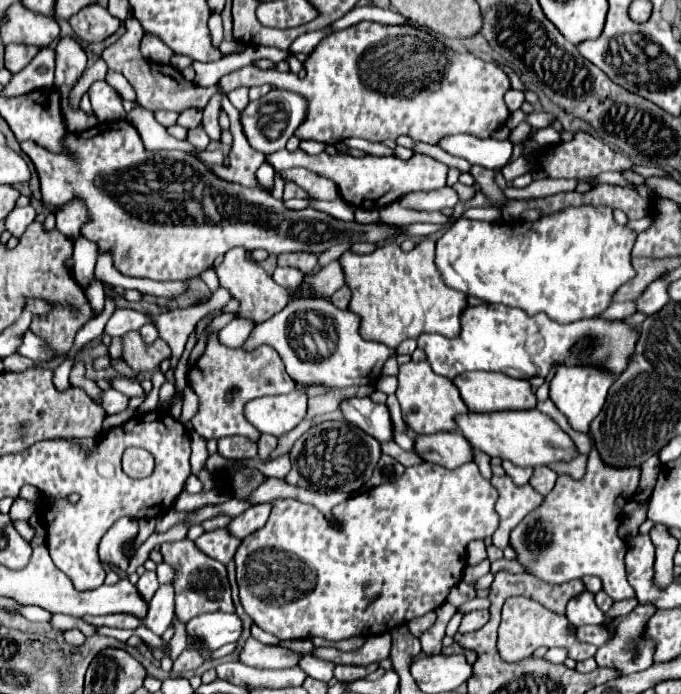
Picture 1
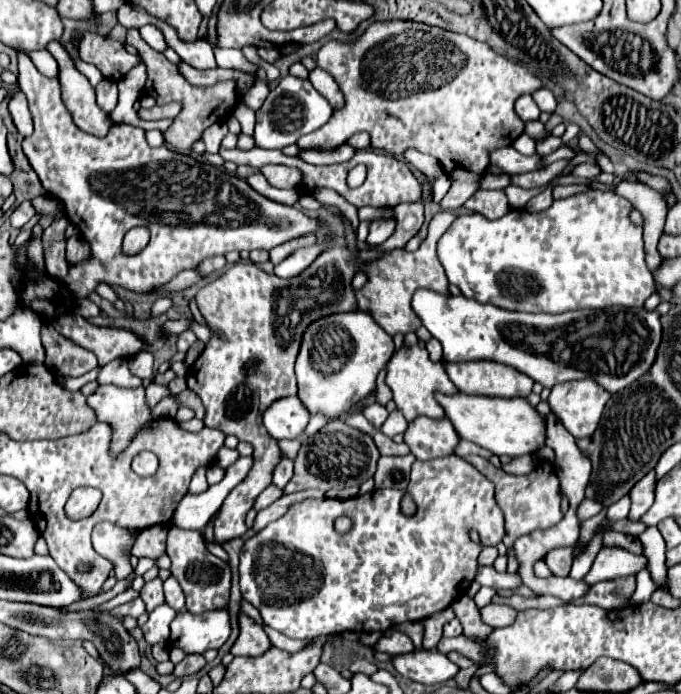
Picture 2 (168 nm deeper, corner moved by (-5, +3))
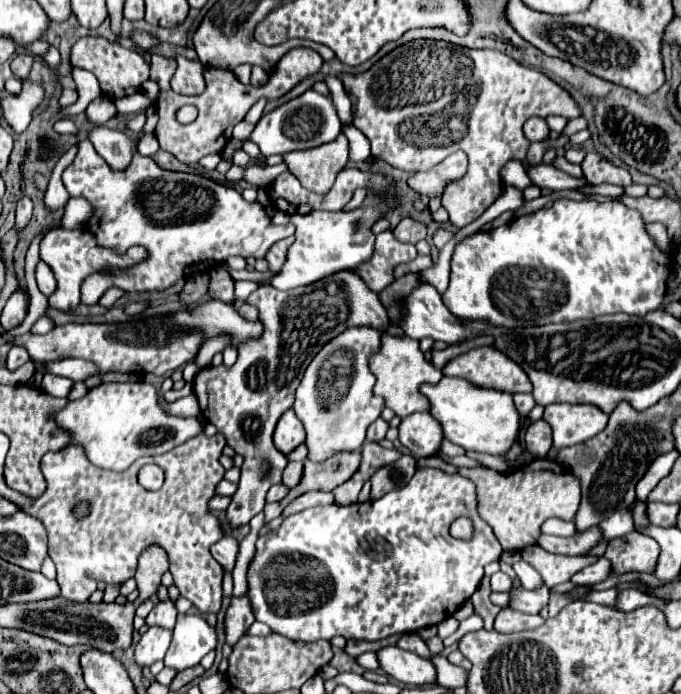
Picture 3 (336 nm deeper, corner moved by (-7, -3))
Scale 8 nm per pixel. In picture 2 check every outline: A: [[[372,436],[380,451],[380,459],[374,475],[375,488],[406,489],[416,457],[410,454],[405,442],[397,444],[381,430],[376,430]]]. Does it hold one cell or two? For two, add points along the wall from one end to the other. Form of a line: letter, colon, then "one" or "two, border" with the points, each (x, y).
A: two, border (409, 454), (394, 455), (380, 456)

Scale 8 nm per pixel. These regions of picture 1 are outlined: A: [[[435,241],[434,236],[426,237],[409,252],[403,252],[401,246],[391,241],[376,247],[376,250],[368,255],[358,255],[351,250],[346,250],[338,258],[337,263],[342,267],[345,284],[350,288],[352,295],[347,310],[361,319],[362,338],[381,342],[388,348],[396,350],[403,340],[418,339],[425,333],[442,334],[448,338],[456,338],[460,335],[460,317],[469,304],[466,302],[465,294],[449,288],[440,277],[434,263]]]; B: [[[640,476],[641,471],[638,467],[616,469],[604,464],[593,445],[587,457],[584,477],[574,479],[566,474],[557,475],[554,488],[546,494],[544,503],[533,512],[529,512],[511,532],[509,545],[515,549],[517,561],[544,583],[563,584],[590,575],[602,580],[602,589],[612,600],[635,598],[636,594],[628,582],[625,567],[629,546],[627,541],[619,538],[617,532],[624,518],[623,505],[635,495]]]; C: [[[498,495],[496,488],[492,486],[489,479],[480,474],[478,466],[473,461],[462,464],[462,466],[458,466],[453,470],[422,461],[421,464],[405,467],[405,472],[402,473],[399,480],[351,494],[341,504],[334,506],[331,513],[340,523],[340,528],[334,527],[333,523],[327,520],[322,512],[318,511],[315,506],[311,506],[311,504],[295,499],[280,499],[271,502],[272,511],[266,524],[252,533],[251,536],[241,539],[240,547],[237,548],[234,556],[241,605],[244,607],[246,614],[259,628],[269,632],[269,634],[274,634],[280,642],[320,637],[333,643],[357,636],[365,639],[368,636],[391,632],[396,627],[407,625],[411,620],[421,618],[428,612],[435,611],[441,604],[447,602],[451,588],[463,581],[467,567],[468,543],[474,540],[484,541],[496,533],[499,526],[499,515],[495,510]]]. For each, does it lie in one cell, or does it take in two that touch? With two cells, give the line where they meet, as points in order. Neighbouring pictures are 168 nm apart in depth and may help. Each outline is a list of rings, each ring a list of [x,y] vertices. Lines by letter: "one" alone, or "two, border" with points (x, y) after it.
A: one
B: one
C: one

